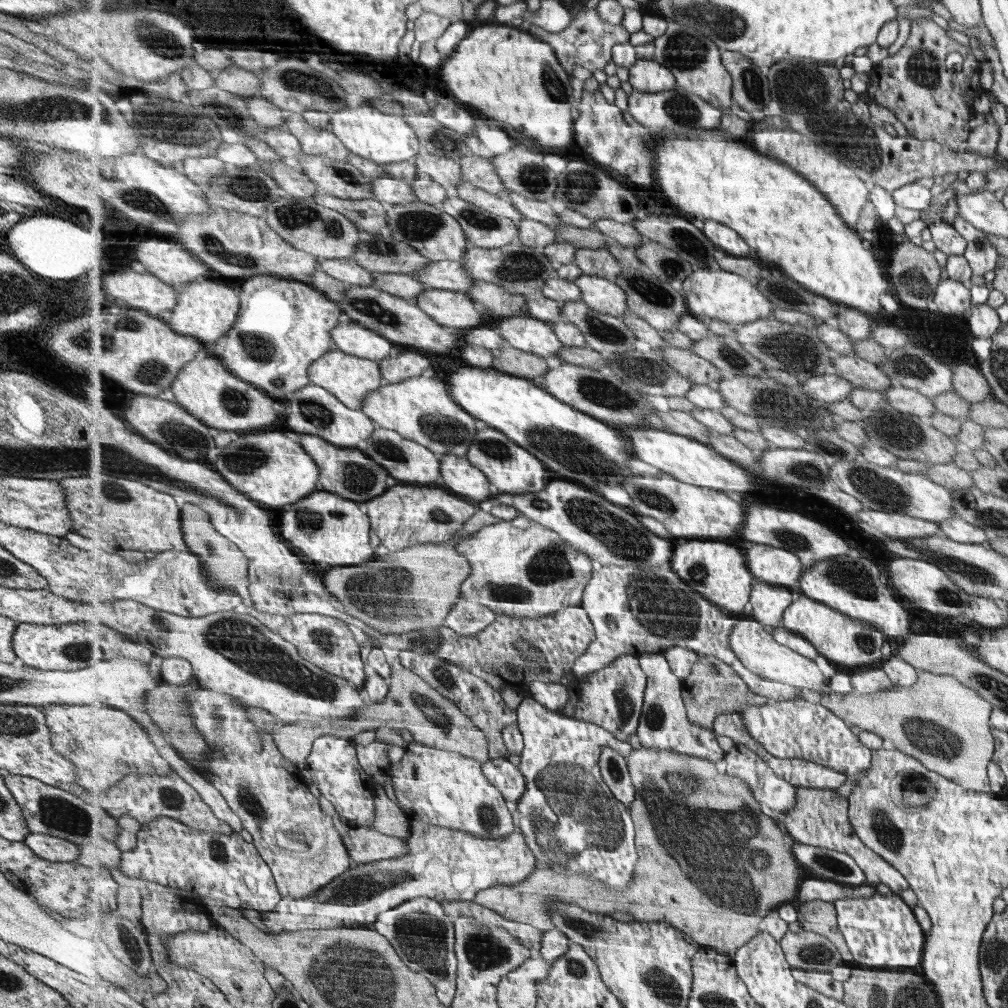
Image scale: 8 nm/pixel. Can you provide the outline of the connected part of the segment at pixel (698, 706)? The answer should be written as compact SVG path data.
M699 655L699 661L695 663L691 677L687 678L683 686L683 702L687 708L689 720L705 730L714 731L715 720L726 713L734 713L740 706L763 706L771 702L766 697L751 691L751 688L743 681L729 664L713 656Z

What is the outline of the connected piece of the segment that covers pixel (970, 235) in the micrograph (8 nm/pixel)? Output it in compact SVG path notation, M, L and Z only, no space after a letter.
M955 216L952 227L965 240L965 251L962 256L972 274L983 276L985 272L994 270L998 255L991 246L990 236L985 235L983 230L973 228L959 216Z

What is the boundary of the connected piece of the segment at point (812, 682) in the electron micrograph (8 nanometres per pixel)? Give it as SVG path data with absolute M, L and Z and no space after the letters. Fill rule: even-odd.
M748 612L745 613L743 619L737 619L733 633L730 634L730 645L742 664L754 671L755 674L759 674L763 679L801 689L806 688L816 691L818 694L827 687L829 679L825 678L825 674L821 672L817 662L806 658L795 650L791 650L788 646L775 642L775 638L769 632L765 632L765 625L749 616Z

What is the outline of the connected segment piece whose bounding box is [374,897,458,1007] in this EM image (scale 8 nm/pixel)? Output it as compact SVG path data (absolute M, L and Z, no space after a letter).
M419 897L403 902L378 916L374 929L389 939L399 950L399 956L411 970L426 975L438 990L445 1006L452 1006L458 992L458 958L456 957L456 928L453 918L434 898Z

